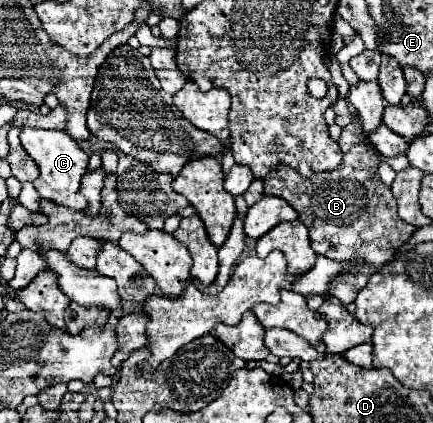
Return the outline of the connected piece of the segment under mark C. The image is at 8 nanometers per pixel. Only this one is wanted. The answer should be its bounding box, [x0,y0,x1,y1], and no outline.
[21,127,89,211]

